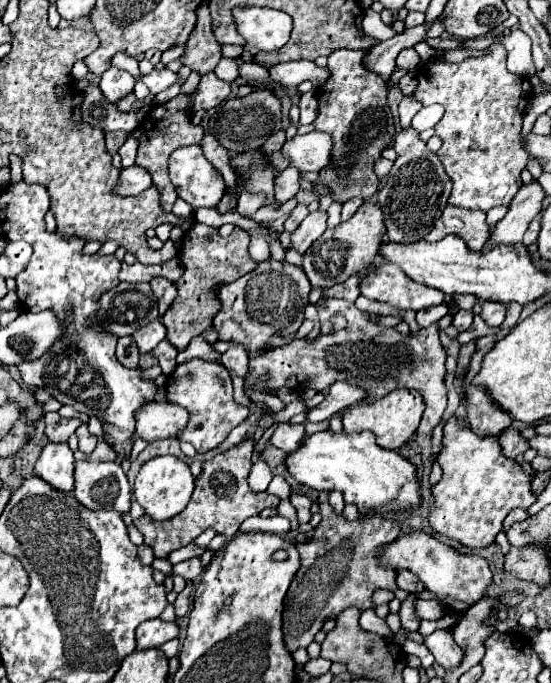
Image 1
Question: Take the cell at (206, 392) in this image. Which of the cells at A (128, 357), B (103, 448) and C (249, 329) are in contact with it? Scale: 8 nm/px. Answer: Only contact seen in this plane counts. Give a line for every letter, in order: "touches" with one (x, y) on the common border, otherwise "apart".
A: apart
B: apart
C: apart

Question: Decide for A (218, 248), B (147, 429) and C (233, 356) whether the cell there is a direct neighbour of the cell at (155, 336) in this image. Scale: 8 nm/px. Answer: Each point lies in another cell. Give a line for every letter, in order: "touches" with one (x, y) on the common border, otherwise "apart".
A: touches (164, 326)
B: apart
C: apart

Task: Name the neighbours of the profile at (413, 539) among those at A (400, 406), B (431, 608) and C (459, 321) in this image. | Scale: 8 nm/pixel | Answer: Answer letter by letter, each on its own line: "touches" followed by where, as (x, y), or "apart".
A: apart
B: touches (440, 605)
C: apart

